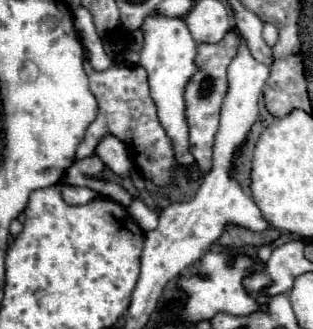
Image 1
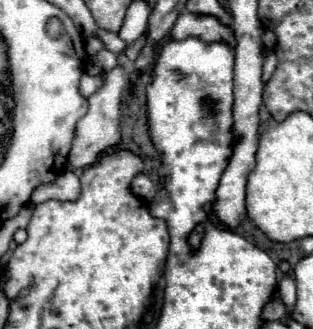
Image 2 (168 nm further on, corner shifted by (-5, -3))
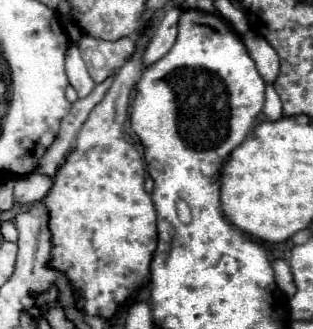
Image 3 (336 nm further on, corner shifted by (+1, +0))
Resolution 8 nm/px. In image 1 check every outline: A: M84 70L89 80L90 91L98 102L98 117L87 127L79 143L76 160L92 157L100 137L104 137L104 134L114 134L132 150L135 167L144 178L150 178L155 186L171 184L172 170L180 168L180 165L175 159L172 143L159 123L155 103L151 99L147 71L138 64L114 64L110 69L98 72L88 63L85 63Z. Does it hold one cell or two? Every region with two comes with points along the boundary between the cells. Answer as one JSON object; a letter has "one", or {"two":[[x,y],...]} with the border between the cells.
{"A":"one"}

